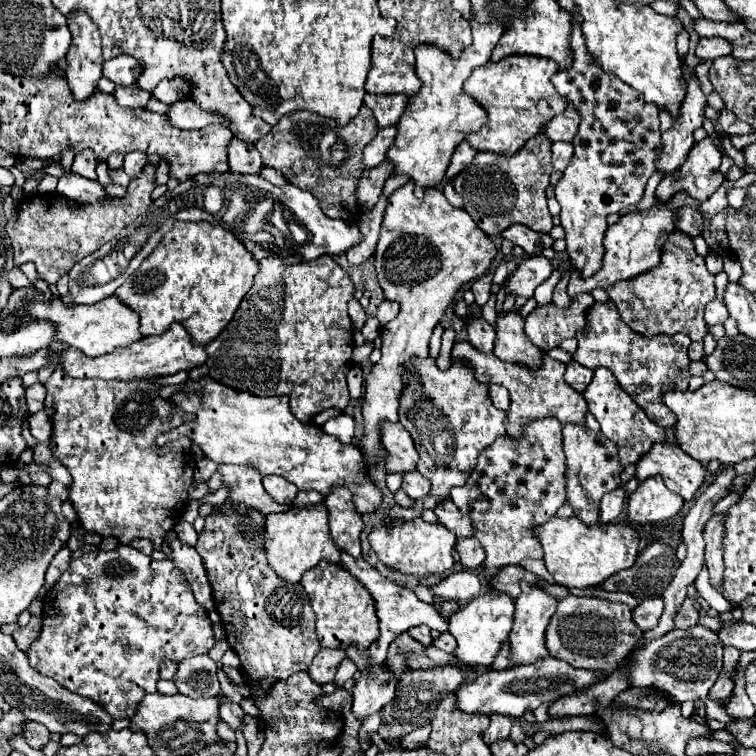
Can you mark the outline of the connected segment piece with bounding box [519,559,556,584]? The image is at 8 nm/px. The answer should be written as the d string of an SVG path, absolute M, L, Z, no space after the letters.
M526 559L523 560L519 565L538 575L550 584L556 584L553 576L546 570L544 561L542 559Z

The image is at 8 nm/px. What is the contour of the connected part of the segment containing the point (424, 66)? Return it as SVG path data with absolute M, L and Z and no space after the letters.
M473 22L473 42L461 52L459 60L447 56L445 50L433 44L415 46L415 70L417 76L423 80L423 88L415 96L411 96L397 124L399 134L395 138L395 144L387 150L387 160L395 164L393 174L405 174L411 180L415 180L414 192L418 198L423 198L423 188L441 184L451 156L455 148L465 140L465 136L469 132L477 132L487 124L485 108L481 108L471 96L463 92L463 84L471 76L473 66L481 66L491 60L491 50L495 48L503 32L505 26L499 22Z

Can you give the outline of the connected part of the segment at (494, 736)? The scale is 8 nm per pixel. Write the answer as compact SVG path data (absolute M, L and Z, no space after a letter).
M491 716L489 720L491 720L489 728L483 732L483 740L485 740L487 744L491 744L491 742L495 742L495 740L499 740L499 738L507 738L507 736L509 736L509 730L511 730L511 724L513 724L511 718Z

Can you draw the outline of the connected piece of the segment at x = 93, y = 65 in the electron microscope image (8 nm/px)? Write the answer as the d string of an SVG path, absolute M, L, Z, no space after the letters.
M69 12L67 26L73 34L73 42L67 52L67 82L73 96L77 100L85 100L95 92L103 74L101 36L97 24L87 16L87 12Z

